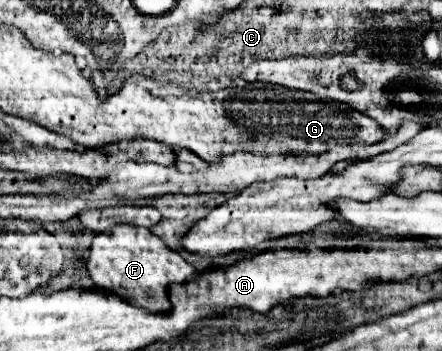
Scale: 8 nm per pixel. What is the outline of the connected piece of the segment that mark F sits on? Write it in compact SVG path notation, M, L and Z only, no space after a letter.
M122 224L112 234L94 234L92 246L88 248L86 268L94 284L102 290L114 290L118 294L136 300L138 306L144 306L152 312L168 310L168 286L172 282L186 282L196 276L192 264L188 264L178 250L172 250L164 240L152 234L148 228Z

